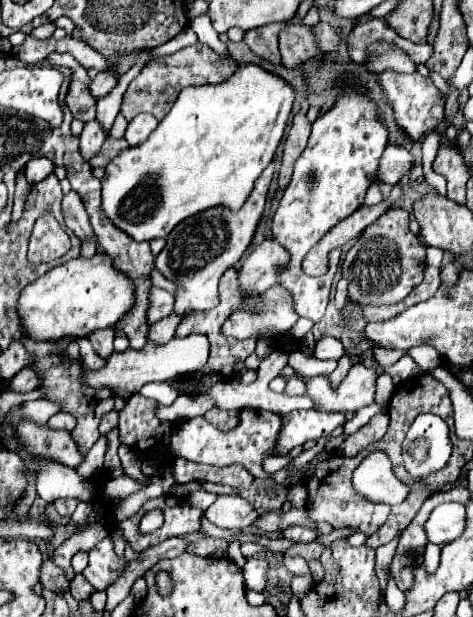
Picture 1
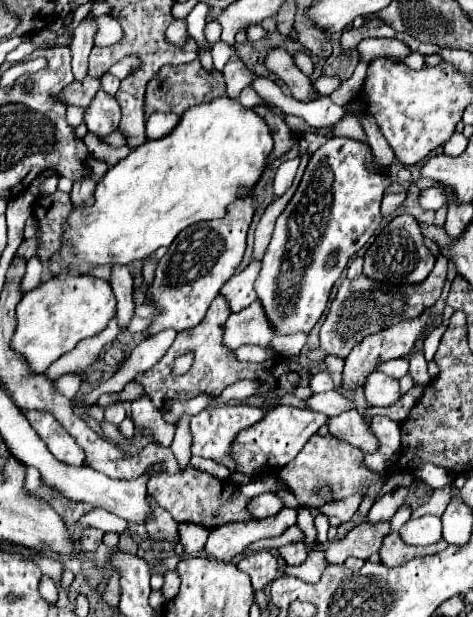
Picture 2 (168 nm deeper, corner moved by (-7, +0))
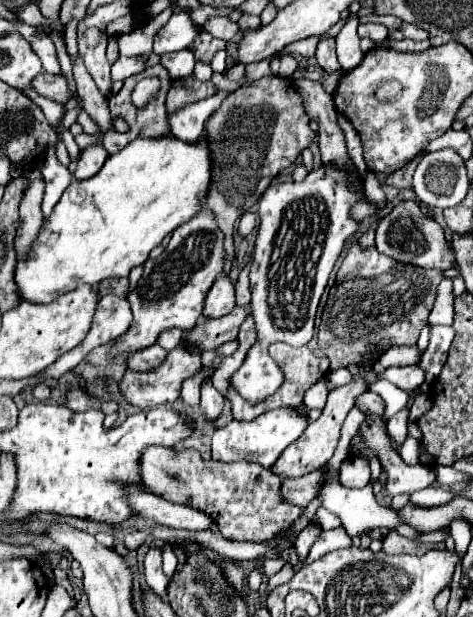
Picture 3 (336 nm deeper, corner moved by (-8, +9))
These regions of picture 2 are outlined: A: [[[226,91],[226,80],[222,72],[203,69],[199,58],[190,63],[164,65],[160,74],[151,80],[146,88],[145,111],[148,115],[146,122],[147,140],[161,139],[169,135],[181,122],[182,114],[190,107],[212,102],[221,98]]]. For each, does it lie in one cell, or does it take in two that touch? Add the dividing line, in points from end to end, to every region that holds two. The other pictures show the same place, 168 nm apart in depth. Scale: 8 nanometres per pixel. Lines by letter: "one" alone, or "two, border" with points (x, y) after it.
A: two, border (181, 115), (170, 111), (160, 111), (153, 112), (148, 116)

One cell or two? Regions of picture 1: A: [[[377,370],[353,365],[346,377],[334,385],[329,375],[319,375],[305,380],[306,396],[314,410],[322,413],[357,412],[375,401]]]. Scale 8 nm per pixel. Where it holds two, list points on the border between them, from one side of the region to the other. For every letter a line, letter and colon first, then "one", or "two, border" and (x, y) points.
A: one

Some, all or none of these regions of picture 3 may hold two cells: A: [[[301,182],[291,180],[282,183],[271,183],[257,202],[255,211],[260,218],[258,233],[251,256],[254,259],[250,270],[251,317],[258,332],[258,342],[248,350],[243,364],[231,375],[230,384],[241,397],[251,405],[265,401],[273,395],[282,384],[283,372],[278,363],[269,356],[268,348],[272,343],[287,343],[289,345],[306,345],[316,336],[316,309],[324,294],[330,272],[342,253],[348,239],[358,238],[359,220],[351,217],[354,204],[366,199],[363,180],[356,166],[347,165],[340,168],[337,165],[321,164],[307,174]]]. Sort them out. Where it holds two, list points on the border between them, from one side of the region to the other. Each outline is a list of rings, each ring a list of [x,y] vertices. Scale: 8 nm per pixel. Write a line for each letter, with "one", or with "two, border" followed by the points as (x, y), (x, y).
A: one

